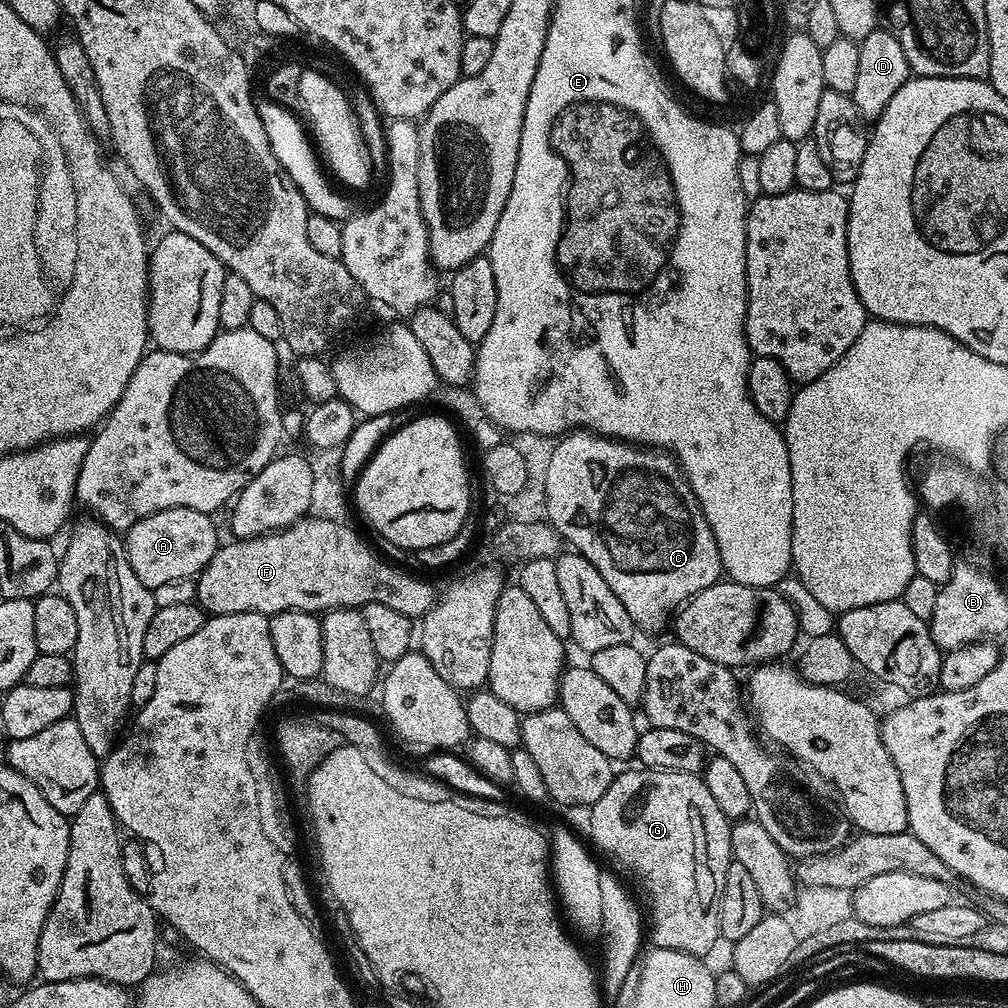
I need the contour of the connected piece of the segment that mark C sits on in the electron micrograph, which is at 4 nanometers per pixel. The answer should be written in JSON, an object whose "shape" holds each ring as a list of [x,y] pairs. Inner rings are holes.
{"shape":[[[573,430],[559,437],[555,441],[547,467],[544,510],[547,523],[556,529],[561,541],[568,543],[569,540],[572,543],[569,545],[587,558],[594,566],[594,570],[598,570],[598,574],[602,574],[602,578],[606,578],[606,586],[610,586],[610,590],[614,590],[614,594],[618,594],[618,602],[622,602],[622,606],[626,606],[626,614],[630,614],[633,625],[639,631],[641,628],[644,632],[660,632],[667,624],[669,627],[677,609],[721,579],[722,569],[718,554],[718,542],[702,514],[702,506],[698,502],[694,490],[688,484],[688,480],[684,477],[684,471],[677,464],[676,457],[663,450],[649,450],[644,446],[633,446],[611,436],[597,436],[595,432],[587,430]]]}

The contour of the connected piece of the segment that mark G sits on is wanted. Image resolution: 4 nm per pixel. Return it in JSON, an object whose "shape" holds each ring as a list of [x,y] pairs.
{"shape":[[[639,770],[640,772],[624,772],[613,775],[612,785],[606,790],[606,794],[602,794],[602,798],[598,798],[598,802],[594,802],[590,806],[592,817],[588,820],[588,828],[592,831],[592,840],[596,843],[595,851],[597,853],[605,852],[614,863],[620,868],[625,868],[628,872],[633,872],[640,879],[640,884],[644,887],[644,892],[648,895],[647,911],[652,911],[652,924],[650,920],[650,938],[652,934],[652,944],[658,948],[669,948],[670,950],[678,950],[685,952],[691,956],[701,958],[707,957],[707,952],[715,946],[716,940],[721,939],[720,923],[718,922],[718,910],[720,909],[720,899],[722,898],[722,890],[726,882],[726,870],[732,860],[731,847],[711,848],[708,843],[711,840],[723,841],[730,831],[730,821],[728,817],[722,814],[722,810],[718,810],[718,802],[714,802],[714,797],[710,795],[710,790],[706,790],[703,779],[694,772],[662,772],[659,770]]]}

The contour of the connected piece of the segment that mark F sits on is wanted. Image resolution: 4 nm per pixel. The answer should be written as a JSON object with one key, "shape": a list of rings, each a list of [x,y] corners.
{"shape":[[[309,515],[294,521],[288,528],[271,531],[262,536],[248,539],[232,538],[229,544],[221,543],[214,558],[195,577],[195,603],[204,609],[208,616],[238,614],[239,612],[261,612],[269,618],[279,612],[311,612],[323,614],[333,608],[363,609],[366,604],[381,604],[398,610],[413,618],[422,618],[432,609],[438,599],[435,592],[424,580],[403,572],[404,568],[393,566],[371,543],[368,544],[355,532],[355,527],[335,525]]]}

